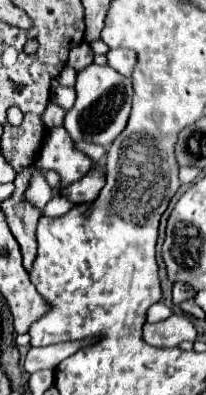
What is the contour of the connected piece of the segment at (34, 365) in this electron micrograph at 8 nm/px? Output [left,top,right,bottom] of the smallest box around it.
[24,338,96,374]

